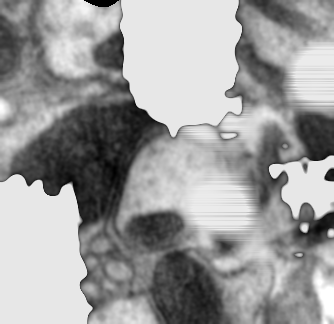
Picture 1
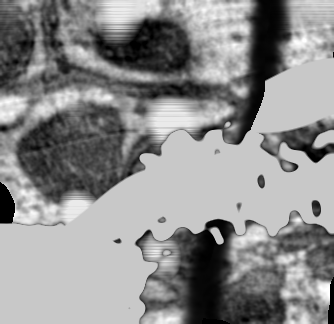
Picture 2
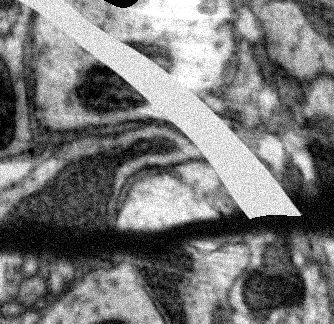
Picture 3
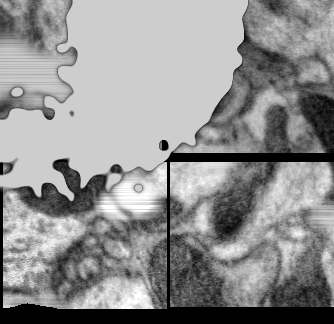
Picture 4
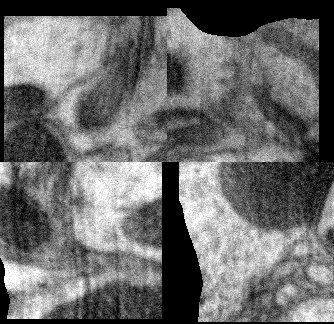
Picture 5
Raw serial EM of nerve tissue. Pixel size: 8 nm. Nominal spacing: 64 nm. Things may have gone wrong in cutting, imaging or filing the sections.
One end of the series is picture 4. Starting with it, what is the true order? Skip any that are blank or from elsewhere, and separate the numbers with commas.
4, 1, 5, 3, 2

